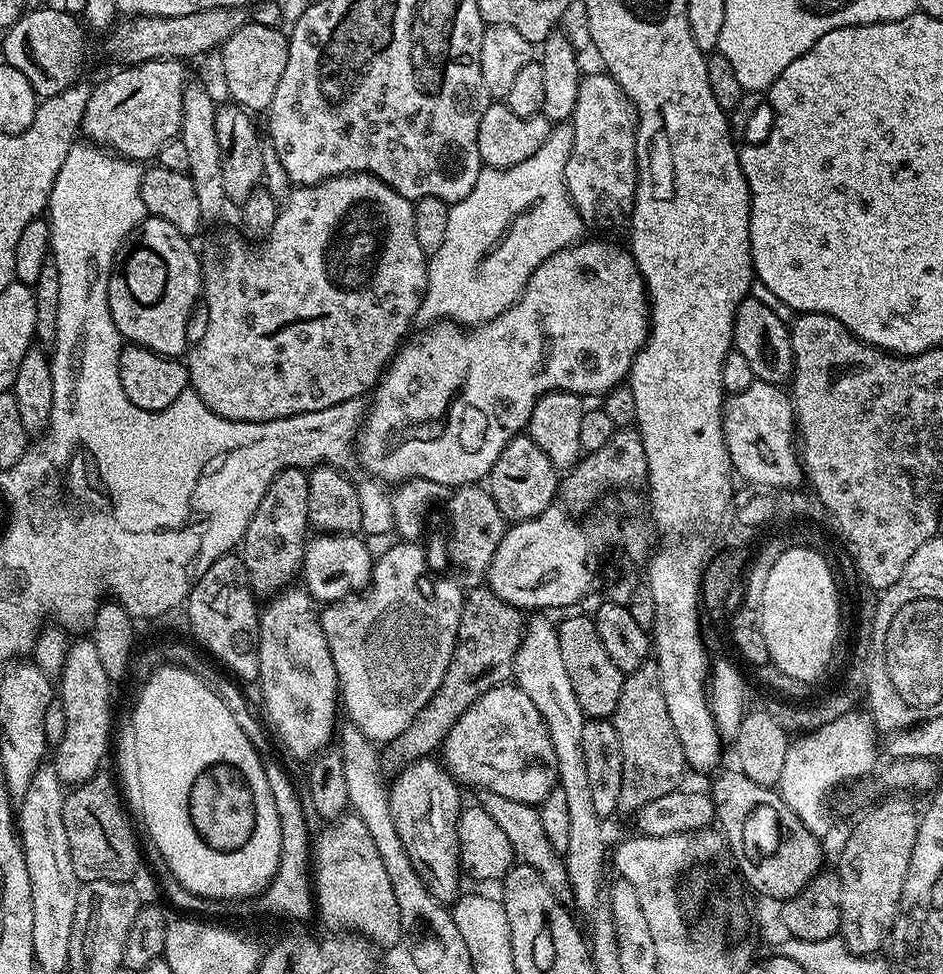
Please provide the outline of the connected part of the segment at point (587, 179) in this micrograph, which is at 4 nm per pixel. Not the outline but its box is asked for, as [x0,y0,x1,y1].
[566,71,636,234]

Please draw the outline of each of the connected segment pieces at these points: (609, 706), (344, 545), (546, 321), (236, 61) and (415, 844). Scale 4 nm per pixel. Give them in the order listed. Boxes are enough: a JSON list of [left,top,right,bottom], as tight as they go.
[[558,615,625,720],[302,534,374,605],[358,238,650,490],[219,22,288,113],[388,758,461,906]]

